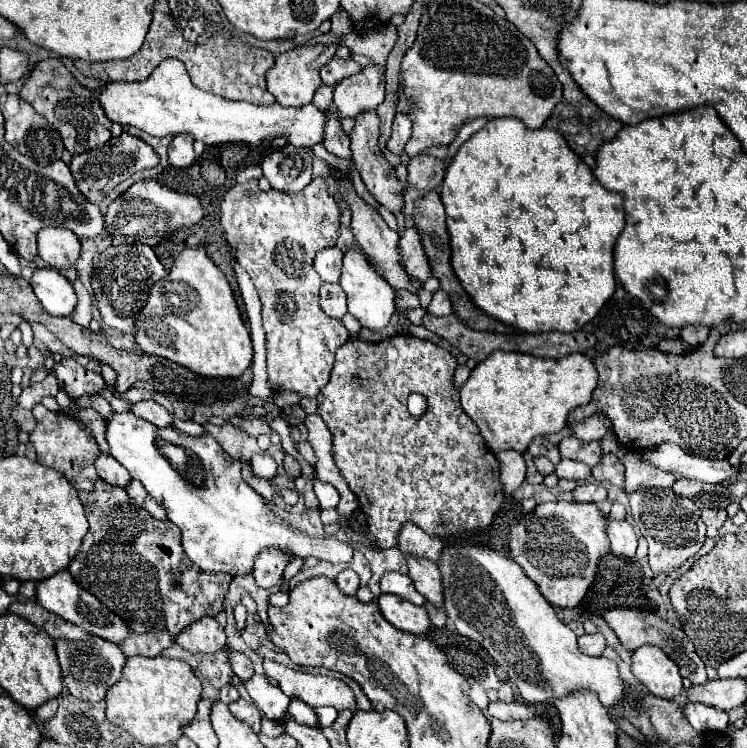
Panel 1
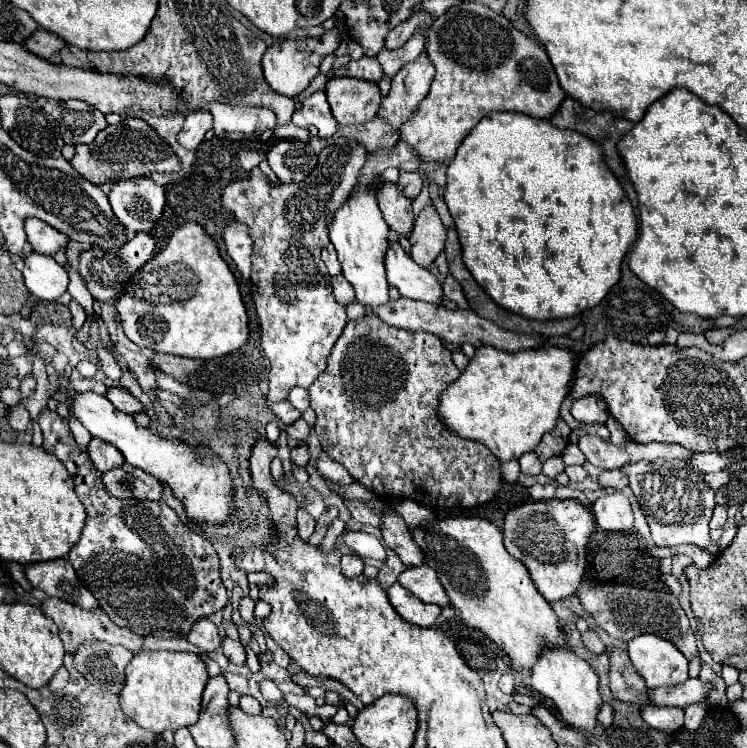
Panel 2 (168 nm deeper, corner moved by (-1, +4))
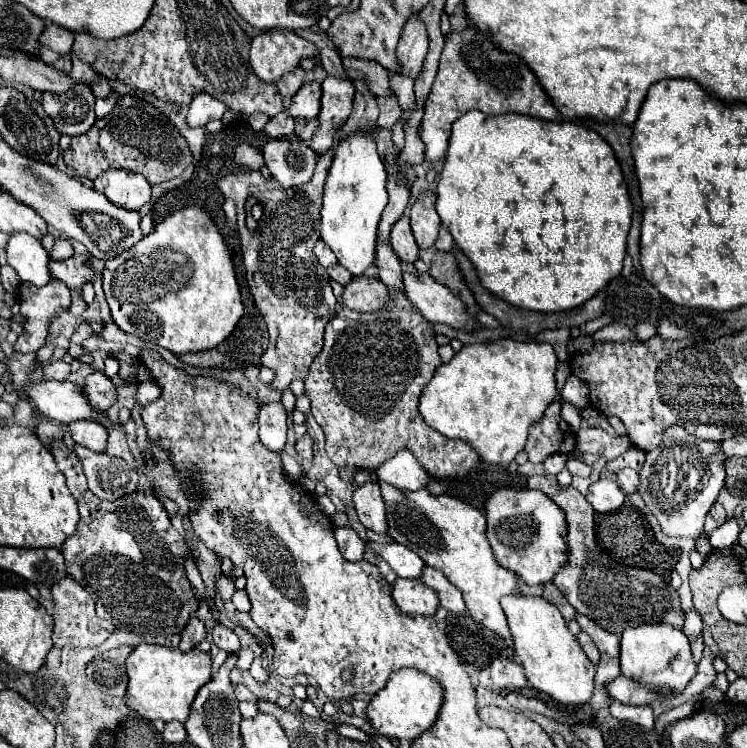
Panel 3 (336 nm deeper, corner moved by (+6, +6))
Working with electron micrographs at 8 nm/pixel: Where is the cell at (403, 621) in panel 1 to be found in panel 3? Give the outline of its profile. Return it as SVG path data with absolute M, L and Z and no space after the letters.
M397 579L393 585L393 599L403 613L409 615L435 615L439 597L419 579Z

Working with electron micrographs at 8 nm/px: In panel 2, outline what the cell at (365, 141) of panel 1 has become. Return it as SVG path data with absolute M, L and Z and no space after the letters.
M386 181L378 187L376 197L378 197L378 207L384 215L384 221L390 225L390 229L408 237L414 223L412 201L406 195L402 195L396 183L386 183Z

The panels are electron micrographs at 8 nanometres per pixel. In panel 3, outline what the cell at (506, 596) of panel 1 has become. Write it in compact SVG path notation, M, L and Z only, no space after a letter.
M379 481L379 485L389 519L389 537L413 549L429 567L441 569L443 575L463 593L471 617L511 645L511 633L499 599L503 595L519 593L517 575L495 561L485 537L485 515L457 497L431 495L427 487L419 491L401 491L385 481Z

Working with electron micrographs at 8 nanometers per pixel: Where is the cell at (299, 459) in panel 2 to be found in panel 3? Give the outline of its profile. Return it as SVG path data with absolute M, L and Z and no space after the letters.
M305 433L301 439L297 439L295 449L297 449L301 459L311 459L313 457L313 439L311 439L311 435Z

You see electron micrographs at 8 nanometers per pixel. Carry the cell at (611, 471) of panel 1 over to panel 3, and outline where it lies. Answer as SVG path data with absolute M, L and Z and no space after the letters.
M681 425L669 427L667 445L659 445L657 449L647 453L647 461L645 461L643 469L639 471L639 477L641 477L639 495L645 499L647 507L659 519L659 523L667 535L693 537L693 539L699 539L703 535L701 529L705 523L705 515L709 513L711 505L717 501L717 495L725 483L725 461L727 461L727 457L725 457L725 453L721 453L719 441L701 441L699 437L693 437L691 433L685 433L685 427L681 427Z

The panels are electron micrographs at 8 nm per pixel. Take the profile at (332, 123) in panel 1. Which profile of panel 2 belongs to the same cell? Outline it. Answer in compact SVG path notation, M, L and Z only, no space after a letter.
M316 91L312 97L302 101L302 109L294 111L292 123L298 127L308 127L314 125L318 129L318 137L328 139L336 133L338 123L330 111L330 105L326 101L324 91Z

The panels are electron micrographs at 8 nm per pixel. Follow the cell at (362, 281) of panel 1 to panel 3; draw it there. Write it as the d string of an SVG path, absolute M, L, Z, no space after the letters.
M359 129L359 133L349 133L335 147L321 207L321 239L353 275L363 275L375 259L377 225L387 205L387 171L377 153L373 131L375 129Z

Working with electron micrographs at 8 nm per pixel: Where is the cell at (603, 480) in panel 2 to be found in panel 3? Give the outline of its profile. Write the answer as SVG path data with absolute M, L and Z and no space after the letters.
M623 469L617 473L617 483L625 493L637 493L639 473L635 469Z

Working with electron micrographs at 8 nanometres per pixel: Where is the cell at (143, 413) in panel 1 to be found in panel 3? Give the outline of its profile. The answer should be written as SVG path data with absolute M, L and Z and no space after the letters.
M95 371L95 373L87 375L83 379L81 389L85 393L85 399L89 399L89 405L93 405L93 409L97 409L99 413L105 413L117 399L115 385L101 371Z

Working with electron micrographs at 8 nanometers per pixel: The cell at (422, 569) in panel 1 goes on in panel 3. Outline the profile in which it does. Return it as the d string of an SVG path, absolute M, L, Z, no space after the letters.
M367 481L353 491L353 507L361 519L361 523L381 535L387 535L387 519L385 519L385 503L381 499L379 483Z

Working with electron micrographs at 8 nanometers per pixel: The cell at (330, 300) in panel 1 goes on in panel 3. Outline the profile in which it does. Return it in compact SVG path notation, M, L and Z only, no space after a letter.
M341 265L329 267L327 273L329 273L329 277L331 277L333 281L337 281L337 283L341 283L341 285L347 285L347 283L353 279L353 275L351 275L345 267L341 267Z

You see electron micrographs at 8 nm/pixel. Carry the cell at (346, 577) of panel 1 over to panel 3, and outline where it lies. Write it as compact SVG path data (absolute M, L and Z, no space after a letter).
M339 527L339 529L335 529L335 539L337 539L337 545L347 561L361 561L363 559L365 541L355 533L355 529Z

